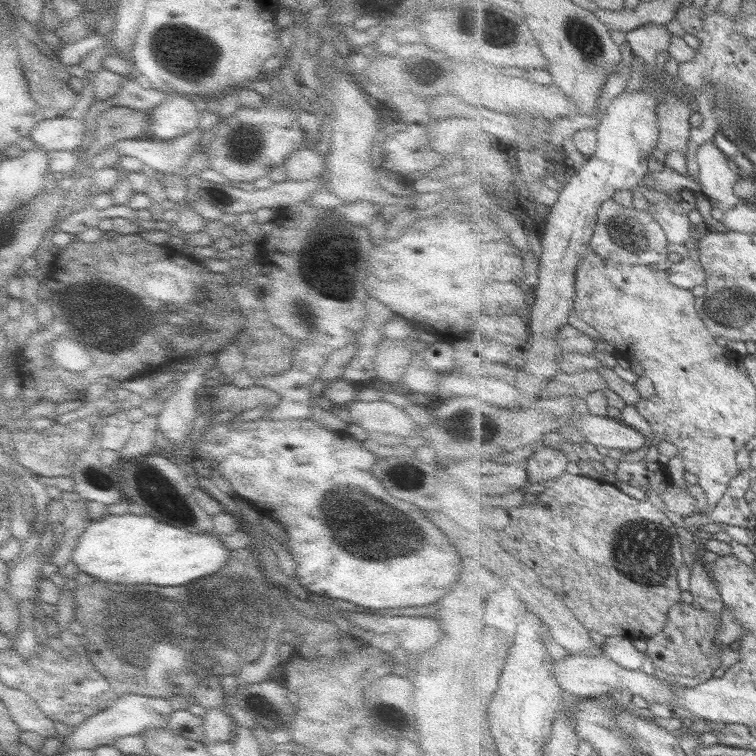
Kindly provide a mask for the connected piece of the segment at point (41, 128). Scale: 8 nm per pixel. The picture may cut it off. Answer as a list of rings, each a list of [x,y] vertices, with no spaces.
[[[58,116],[42,119],[32,130],[31,140],[49,152],[77,151],[83,148],[83,136],[86,134],[85,117],[74,119]]]

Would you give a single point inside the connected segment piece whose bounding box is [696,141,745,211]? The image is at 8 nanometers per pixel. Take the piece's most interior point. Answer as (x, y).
(718, 179)

